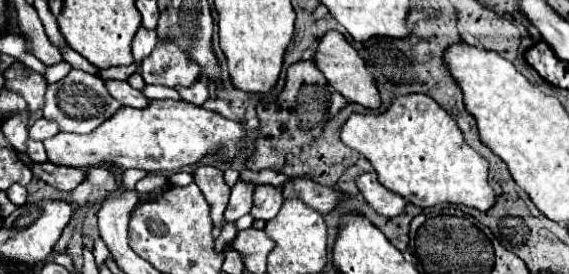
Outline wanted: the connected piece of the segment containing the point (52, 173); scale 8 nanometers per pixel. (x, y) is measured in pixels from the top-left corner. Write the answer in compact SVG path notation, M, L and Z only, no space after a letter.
M44 162L44 164L30 164L30 170L36 178L44 180L46 184L62 190L62 192L70 192L74 190L82 180L84 180L84 172L82 168L68 168L68 166L56 166L52 162Z

